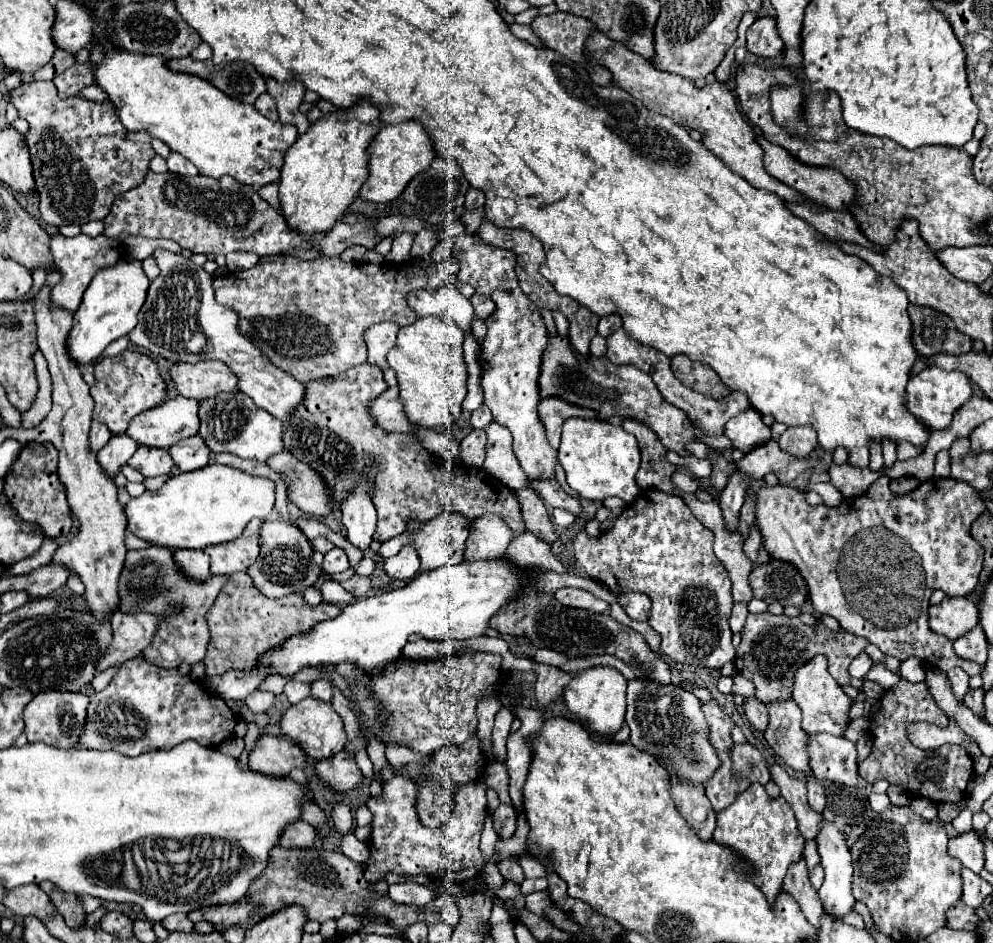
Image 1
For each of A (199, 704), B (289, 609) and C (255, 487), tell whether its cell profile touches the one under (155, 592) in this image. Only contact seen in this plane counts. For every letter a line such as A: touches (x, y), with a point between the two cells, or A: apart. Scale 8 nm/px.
A: touches (157, 663)
B: touches (206, 619)
C: touches (161, 545)

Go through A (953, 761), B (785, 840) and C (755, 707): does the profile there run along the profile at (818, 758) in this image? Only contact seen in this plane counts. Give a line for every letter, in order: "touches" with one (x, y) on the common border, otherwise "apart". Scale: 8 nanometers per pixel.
A: touches (858, 773)
B: apart
C: apart

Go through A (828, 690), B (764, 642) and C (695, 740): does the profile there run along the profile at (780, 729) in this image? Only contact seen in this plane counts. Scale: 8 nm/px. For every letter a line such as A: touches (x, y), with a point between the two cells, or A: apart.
A: touches (801, 716)
B: touches (779, 701)
C: apart

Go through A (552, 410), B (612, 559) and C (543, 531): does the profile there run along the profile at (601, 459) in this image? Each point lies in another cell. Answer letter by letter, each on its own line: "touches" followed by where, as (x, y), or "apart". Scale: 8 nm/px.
A: touches (569, 418)
B: touches (634, 498)
C: apart

